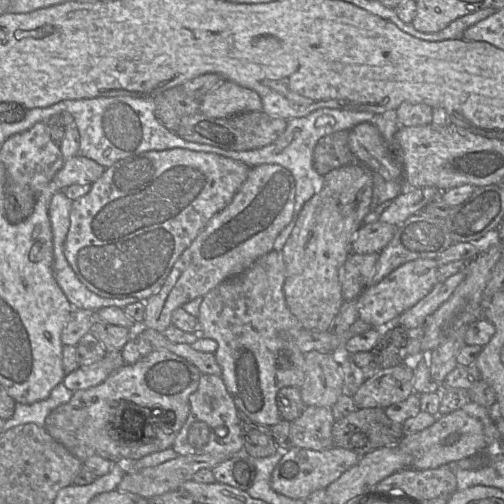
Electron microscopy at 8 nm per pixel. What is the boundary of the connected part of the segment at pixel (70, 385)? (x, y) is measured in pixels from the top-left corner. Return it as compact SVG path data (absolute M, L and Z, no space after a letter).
M107 353L99 362L79 367L66 375L62 384L72 392L85 390L102 383L111 373L124 365L120 353Z

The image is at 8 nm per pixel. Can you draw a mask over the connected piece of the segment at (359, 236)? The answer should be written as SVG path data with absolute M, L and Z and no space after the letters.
M376 221L363 224L352 240L351 253L379 253L392 239L396 225Z

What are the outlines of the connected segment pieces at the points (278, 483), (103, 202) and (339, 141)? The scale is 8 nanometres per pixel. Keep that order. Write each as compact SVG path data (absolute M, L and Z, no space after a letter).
M291 447L275 466L271 474L270 485L275 492L288 498L304 500L316 490L325 490L344 472L358 463L360 458L358 454L350 450L337 447L321 451Z
M184 148L147 151L120 159L105 169L87 194L72 202L65 257L79 280L93 293L104 298L136 298L145 302L161 288L174 263L208 221L231 202L250 169L231 158Z
M347 130L335 132L322 137L313 150L313 167L315 171L324 176L329 171L359 163L348 146Z

